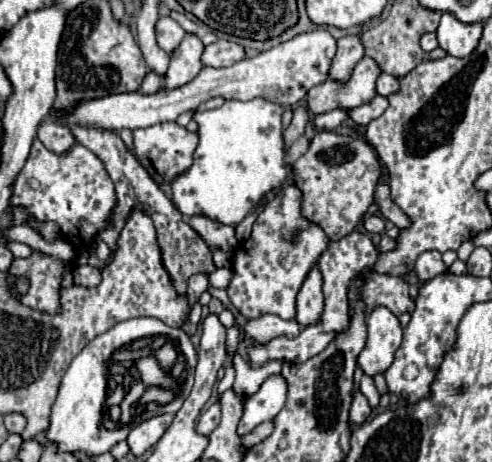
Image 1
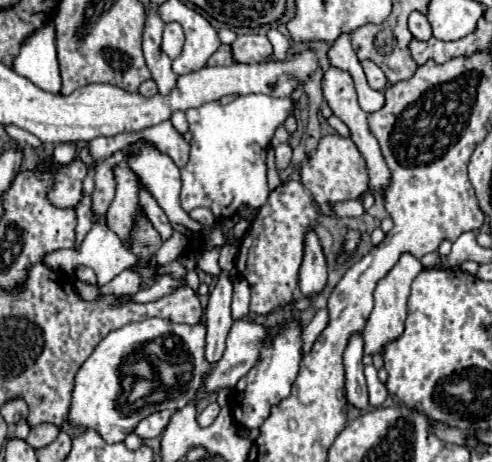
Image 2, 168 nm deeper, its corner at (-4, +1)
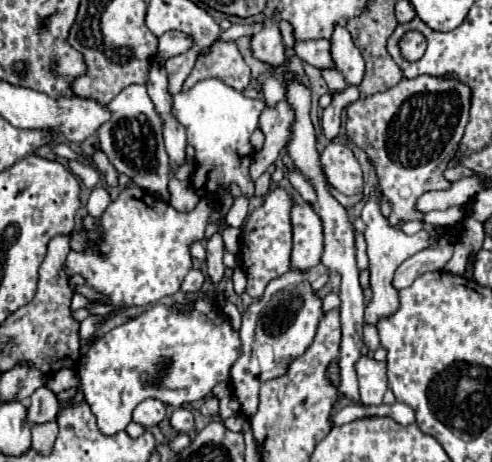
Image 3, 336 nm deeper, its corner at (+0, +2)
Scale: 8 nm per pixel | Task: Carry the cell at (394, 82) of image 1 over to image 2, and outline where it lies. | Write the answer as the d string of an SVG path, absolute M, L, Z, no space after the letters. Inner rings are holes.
M360 61L362 63L362 69L364 69L364 73L366 73L366 81L368 81L368 85L372 87L372 89L378 89L378 91L382 91L384 87L386 87L386 77L384 77L384 73L382 73L382 69L374 63L374 61Z

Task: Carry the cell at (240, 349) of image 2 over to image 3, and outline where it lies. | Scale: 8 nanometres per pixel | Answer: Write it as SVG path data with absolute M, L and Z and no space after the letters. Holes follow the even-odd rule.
M198 298L194 304L194 310L188 314L180 314L168 306L156 304L150 310L142 312L138 318L132 318L124 322L122 326L116 326L102 338L98 338L90 350L82 356L78 378L80 378L80 390L84 394L84 402L90 406L90 410L96 416L98 430L106 436L112 436L128 426L132 420L132 410L148 400L156 398L162 400L166 406L178 406L174 398L170 398L166 392L182 390L188 386L200 388L200 400L212 392L212 388L220 382L226 382L230 378L230 368L240 358L240 336L230 326L230 322L222 316L218 316L218 310L214 308L214 300Z

